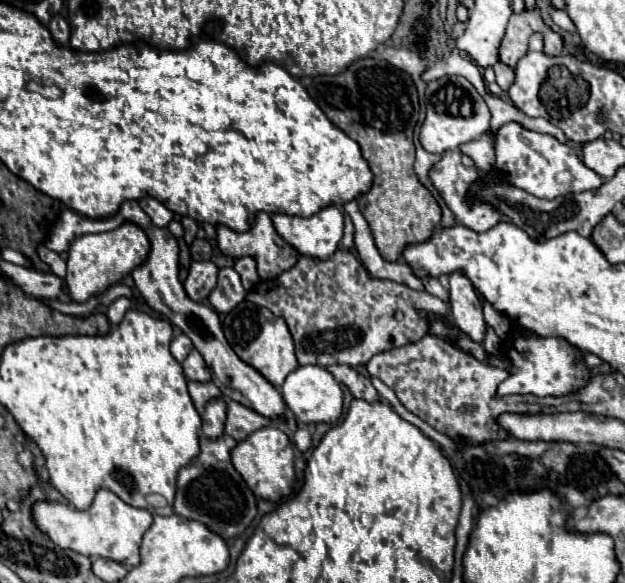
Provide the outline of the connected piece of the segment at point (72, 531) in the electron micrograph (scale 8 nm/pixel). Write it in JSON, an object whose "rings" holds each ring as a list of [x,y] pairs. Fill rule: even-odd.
{"rings":[[[99,489],[93,505],[87,511],[77,511],[71,505],[63,505],[63,503],[41,501],[33,509],[33,519],[37,527],[41,527],[41,531],[45,531],[49,539],[53,539],[53,543],[57,543],[59,547],[89,557],[113,559],[127,567],[139,565],[141,537],[153,523],[153,515],[147,509],[137,509],[133,505],[127,505],[109,489]]]}

